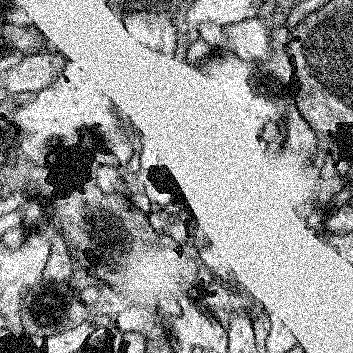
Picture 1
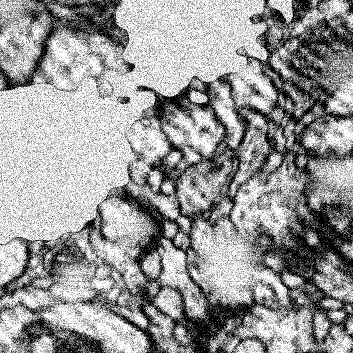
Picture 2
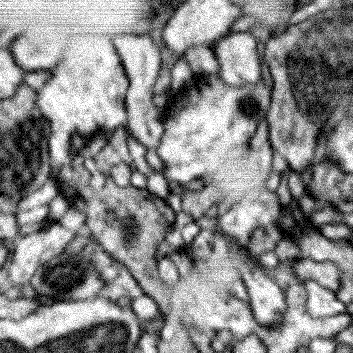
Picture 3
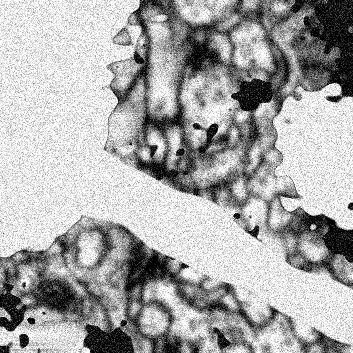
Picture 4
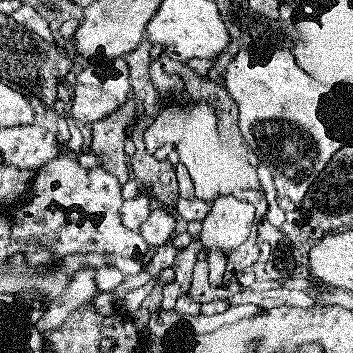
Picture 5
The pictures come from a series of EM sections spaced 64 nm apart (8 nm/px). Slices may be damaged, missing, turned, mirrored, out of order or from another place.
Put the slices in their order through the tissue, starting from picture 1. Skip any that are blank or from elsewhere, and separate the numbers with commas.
1, 3, 4, 2, 5

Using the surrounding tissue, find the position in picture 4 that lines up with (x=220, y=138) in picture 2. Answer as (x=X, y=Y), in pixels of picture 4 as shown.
(x=228, y=104)

